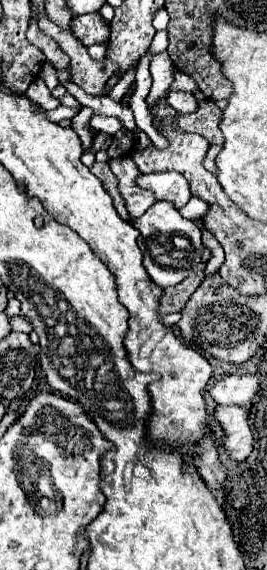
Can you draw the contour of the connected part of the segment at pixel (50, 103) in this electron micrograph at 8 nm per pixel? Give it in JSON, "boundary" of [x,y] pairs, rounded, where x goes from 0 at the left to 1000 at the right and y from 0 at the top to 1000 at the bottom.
{"boundary":[[[135,137],[135,140],[105,151],[97,168],[105,168],[120,179],[150,182],[165,193],[202,193],[202,189],[225,186],[225,179],[187,165],[187,158],[172,154],[172,147],[165,147],[157,137]]]}

